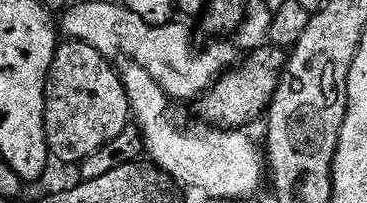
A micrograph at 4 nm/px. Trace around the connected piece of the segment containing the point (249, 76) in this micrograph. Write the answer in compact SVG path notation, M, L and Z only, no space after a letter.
M264 46L257 48L249 57L242 59L240 63L229 69L228 72L221 73L212 86L207 89L205 95L196 101L195 107L202 121L211 128L224 128L226 130L245 130L252 120L257 120L266 115L269 111L269 103L273 101L279 82L287 71L287 52L284 48L274 48Z

